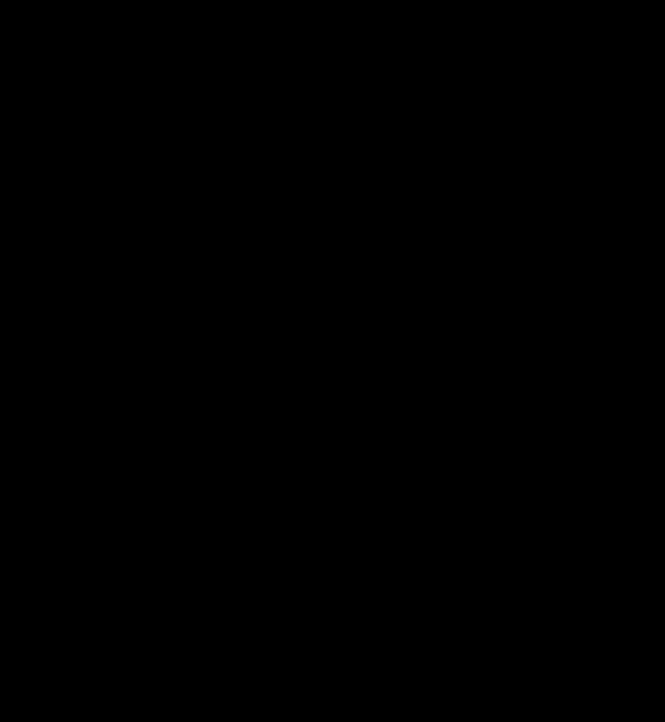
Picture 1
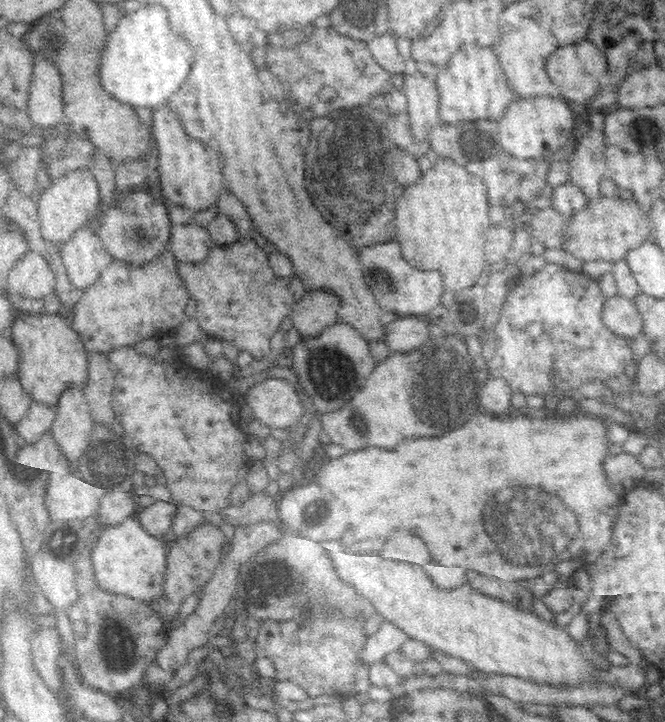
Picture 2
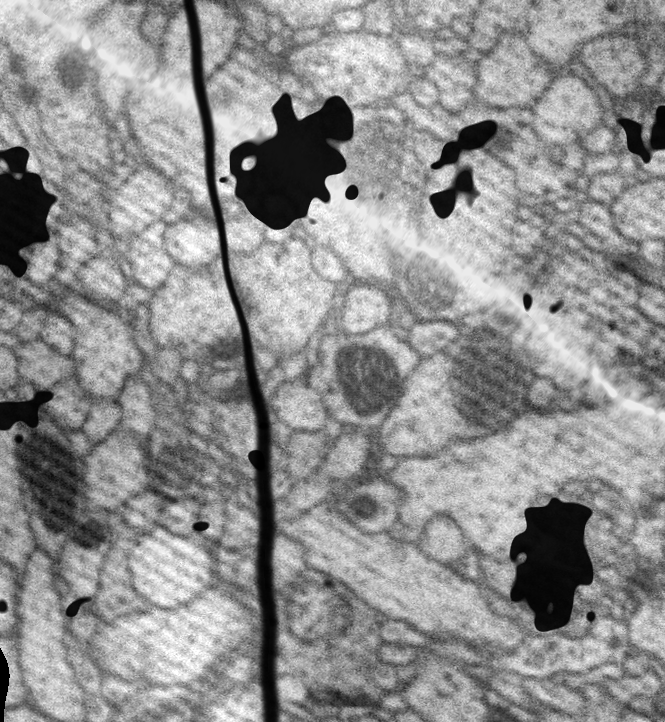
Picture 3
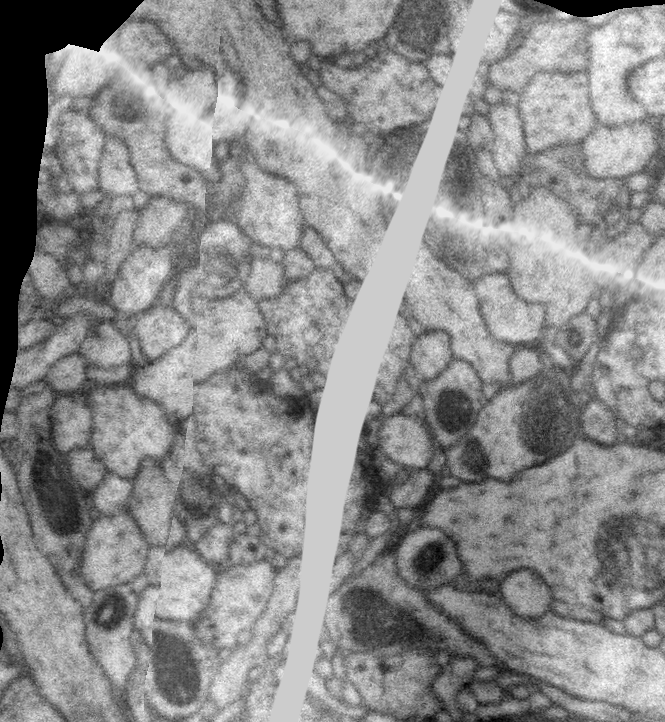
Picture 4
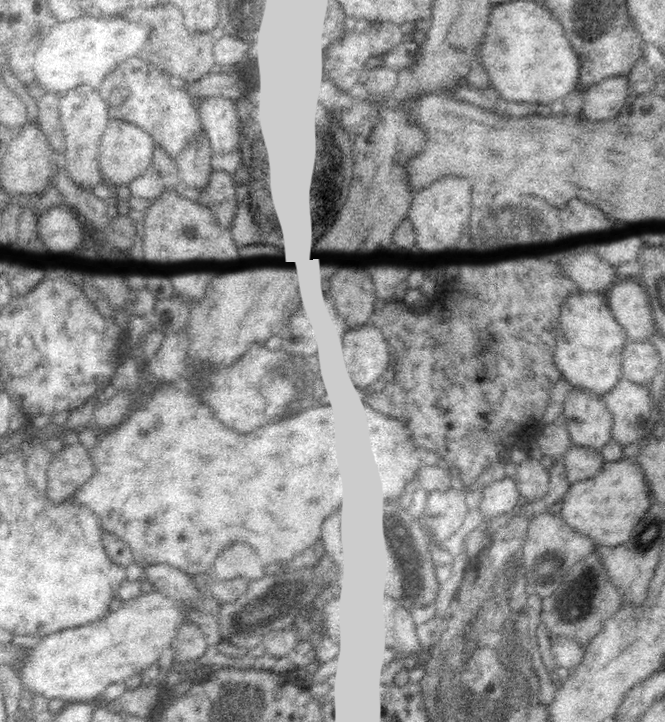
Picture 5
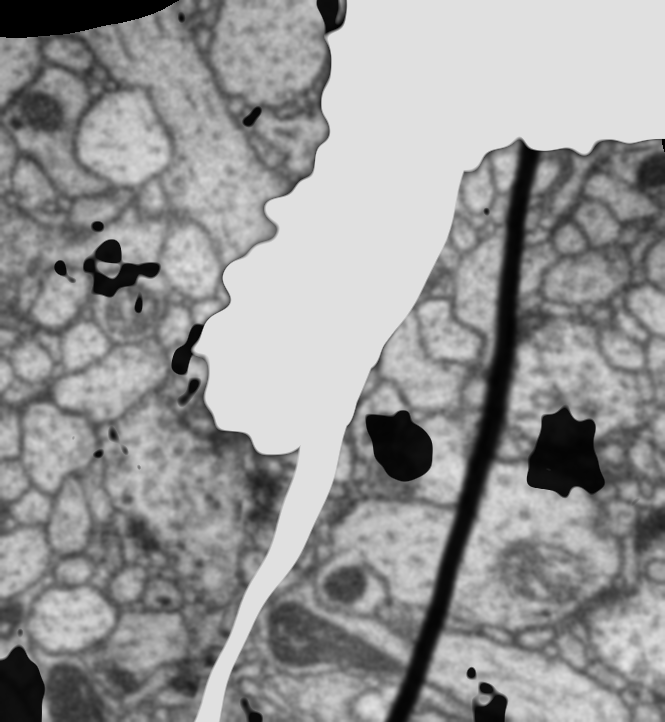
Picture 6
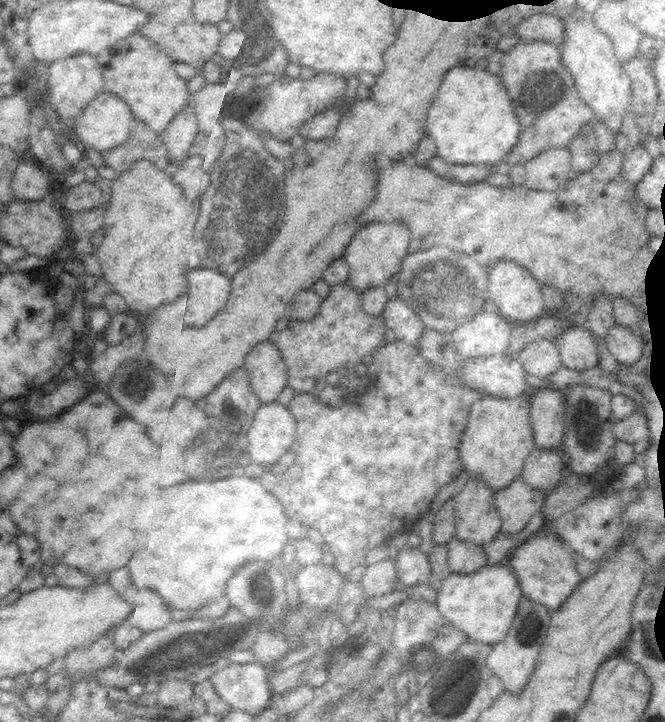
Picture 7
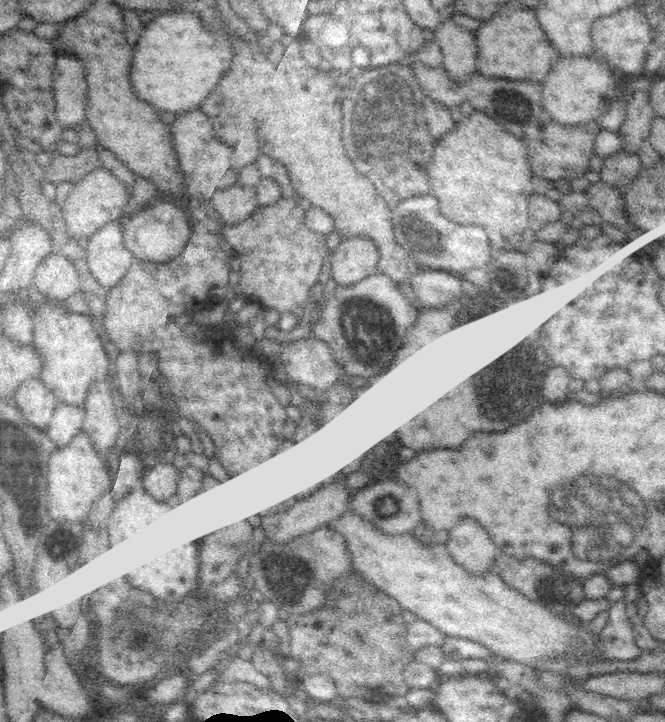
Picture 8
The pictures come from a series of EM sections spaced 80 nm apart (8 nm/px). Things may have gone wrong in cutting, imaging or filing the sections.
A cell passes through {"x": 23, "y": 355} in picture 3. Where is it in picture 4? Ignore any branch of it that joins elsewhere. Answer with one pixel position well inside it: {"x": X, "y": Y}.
{"x": 71, "y": 416}

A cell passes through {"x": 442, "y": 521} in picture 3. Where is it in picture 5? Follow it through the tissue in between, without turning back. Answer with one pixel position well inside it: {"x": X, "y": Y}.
{"x": 234, "y": 562}

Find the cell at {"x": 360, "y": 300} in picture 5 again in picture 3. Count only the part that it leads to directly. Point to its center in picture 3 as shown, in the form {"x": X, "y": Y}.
{"x": 366, "y": 307}

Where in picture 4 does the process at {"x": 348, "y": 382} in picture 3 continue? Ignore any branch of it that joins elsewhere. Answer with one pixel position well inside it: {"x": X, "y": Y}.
{"x": 452, "y": 404}

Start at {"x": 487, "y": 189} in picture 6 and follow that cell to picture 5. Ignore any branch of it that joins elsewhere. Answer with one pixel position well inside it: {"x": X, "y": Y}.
{"x": 194, "y": 167}

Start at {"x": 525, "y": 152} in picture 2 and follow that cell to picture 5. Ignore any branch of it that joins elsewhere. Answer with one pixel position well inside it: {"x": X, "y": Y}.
{"x": 124, "y": 150}

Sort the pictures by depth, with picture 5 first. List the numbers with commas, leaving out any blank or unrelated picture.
5, 7, 6, 4, 2, 8, 3

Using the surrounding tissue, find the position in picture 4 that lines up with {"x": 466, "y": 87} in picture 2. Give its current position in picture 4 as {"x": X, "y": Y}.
{"x": 554, "y": 107}

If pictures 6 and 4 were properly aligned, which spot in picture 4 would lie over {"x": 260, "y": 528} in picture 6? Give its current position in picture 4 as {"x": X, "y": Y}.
{"x": 368, "y": 527}

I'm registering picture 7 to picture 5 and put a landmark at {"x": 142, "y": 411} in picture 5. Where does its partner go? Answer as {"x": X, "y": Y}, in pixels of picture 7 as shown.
{"x": 77, "y": 417}

